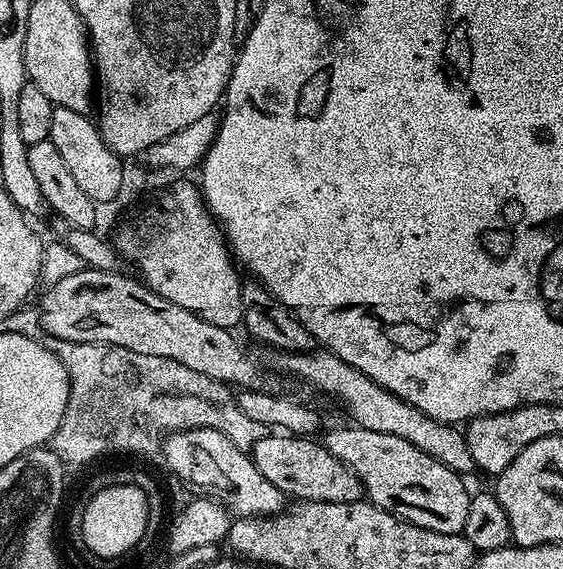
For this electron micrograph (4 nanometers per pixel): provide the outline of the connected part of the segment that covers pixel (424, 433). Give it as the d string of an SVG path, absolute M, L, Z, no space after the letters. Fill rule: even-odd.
M314 348L308 354L281 352L276 355L276 358L278 366L276 369L282 375L294 374L299 381L306 382L307 385L314 386L325 394L330 394L337 402L342 402L349 409L349 414L353 417L350 419L356 425L367 428L371 432L387 432L391 436L399 436L399 440L407 440L407 444L415 444L415 448L427 452L427 456L447 464L462 476L474 473L475 467L471 452L465 443L465 434L457 431L460 429L456 425L440 422L419 412L419 408L399 400L399 396L387 392L382 386L375 384L375 380L363 376L363 372L339 360L339 356L335 356L330 350Z

